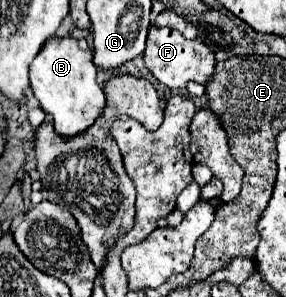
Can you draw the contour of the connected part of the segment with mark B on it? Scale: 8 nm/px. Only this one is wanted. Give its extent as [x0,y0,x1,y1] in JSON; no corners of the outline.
[29,36,105,136]

